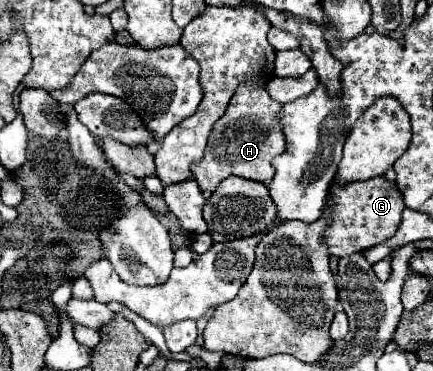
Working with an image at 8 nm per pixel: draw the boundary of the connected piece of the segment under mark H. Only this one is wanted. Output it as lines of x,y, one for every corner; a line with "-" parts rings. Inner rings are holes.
238,86
236,94
232,96
226,114
214,124
206,154
200,164
192,168
194,180
198,182
200,190
216,190
216,186
228,178
228,176
240,176
246,180
260,180
270,182
274,176
272,158
286,150
286,138
282,124
278,120
278,114
282,110
282,104
272,100
266,86

